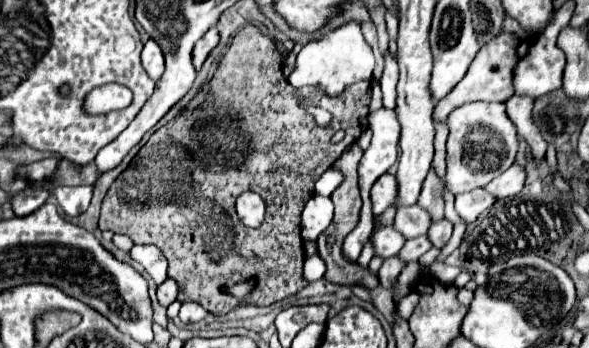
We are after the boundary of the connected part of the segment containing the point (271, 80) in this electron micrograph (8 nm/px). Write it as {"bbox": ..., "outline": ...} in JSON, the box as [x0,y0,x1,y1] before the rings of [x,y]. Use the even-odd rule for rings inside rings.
{"bbox":[99,25,371,315],"outline":[[[247,25],[233,37],[227,53],[219,63],[219,69],[215,71],[213,79],[201,87],[199,95],[217,95],[217,161],[197,161],[195,185],[191,183],[191,177],[189,177],[189,183],[185,181],[181,183],[181,179],[177,177],[179,171],[175,171],[173,165],[183,161],[165,161],[167,167],[161,167],[161,169],[167,169],[167,177],[155,179],[155,183],[153,181],[139,183],[139,187],[127,195],[111,195],[111,187],[109,187],[109,193],[105,195],[101,205],[99,229],[101,231],[109,229],[113,233],[127,235],[135,245],[159,247],[165,259],[169,261],[169,269],[167,269],[169,279],[175,279],[175,283],[179,285],[179,295],[177,295],[179,303],[197,301],[209,313],[225,315],[239,305],[239,301],[233,295],[229,295],[227,289],[235,283],[255,279],[255,287],[251,291],[251,305],[255,307],[273,305],[277,301],[283,301],[299,293],[307,285],[307,281],[303,279],[301,211],[305,203],[313,197],[315,181],[319,179],[319,175],[327,171],[335,163],[335,159],[339,159],[343,149],[355,143],[361,131],[367,127],[371,83],[355,83],[335,99],[323,95],[315,87],[303,87],[297,91],[283,77],[281,55],[275,49],[271,37],[261,33],[257,27]],[[303,101],[309,101],[317,107],[325,107],[329,113],[333,113],[333,123],[327,129],[319,127],[315,119],[301,107]],[[339,129],[345,131],[345,137],[343,141],[333,143],[331,137]],[[243,191],[259,193],[267,205],[265,221],[259,229],[249,229],[241,225],[235,213],[235,199]],[[137,197],[159,197],[159,207],[133,203]]]}

